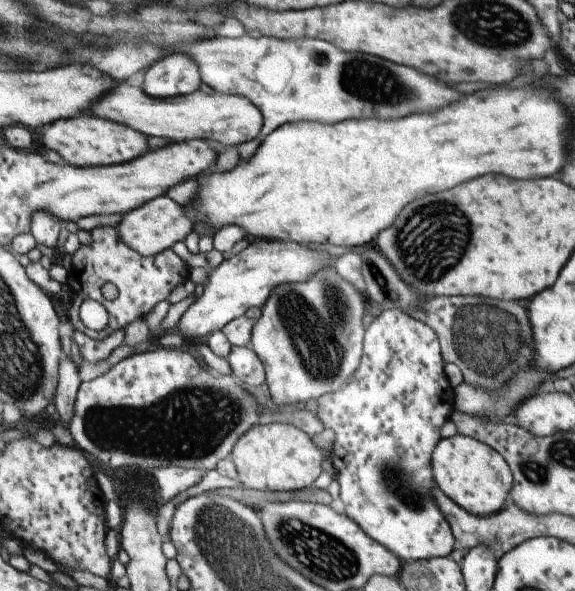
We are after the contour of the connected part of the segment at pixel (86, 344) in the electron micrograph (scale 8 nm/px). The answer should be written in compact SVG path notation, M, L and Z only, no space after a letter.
M122 328L115 330L115 333L103 338L103 340L91 340L91 338L85 337L78 331L74 331L72 334L72 344L77 346L78 354L83 360L93 364L97 364L101 361L105 362L105 358L107 358L115 348L124 344L124 330Z

